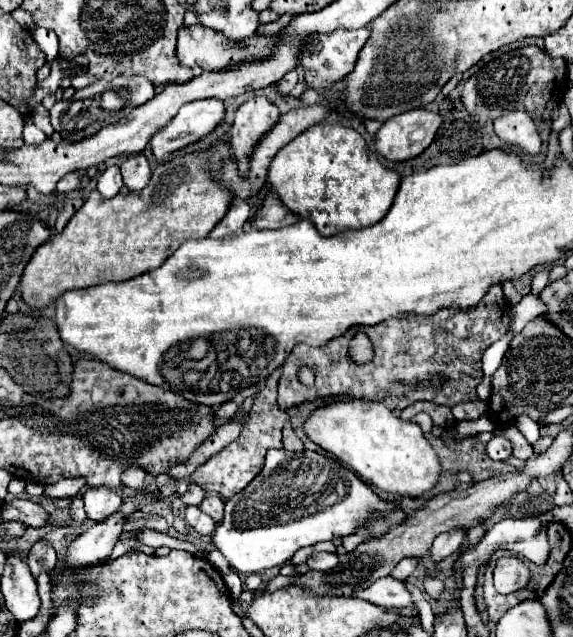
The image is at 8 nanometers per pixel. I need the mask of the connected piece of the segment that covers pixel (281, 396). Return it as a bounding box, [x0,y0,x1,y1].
[278,283,510,409]

